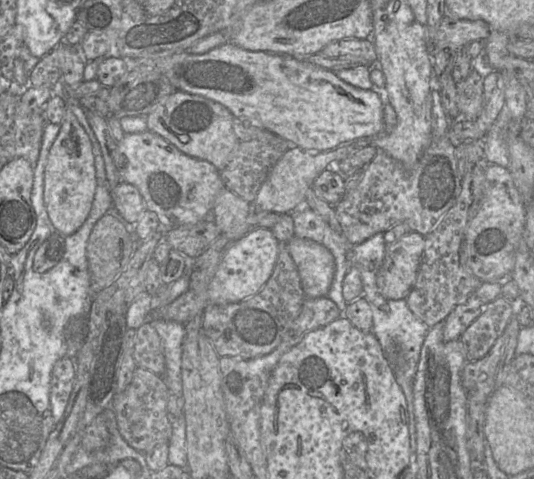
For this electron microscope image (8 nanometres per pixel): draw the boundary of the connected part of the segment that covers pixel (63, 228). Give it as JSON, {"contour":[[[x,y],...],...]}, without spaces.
{"contour":[[[65,104],[65,114],[60,123],[60,130],[49,150],[44,169],[43,200],[48,217],[57,232],[63,236],[68,236],[75,233],[84,224],[92,206],[96,186],[96,171],[91,142],[72,110],[68,110]]]}

